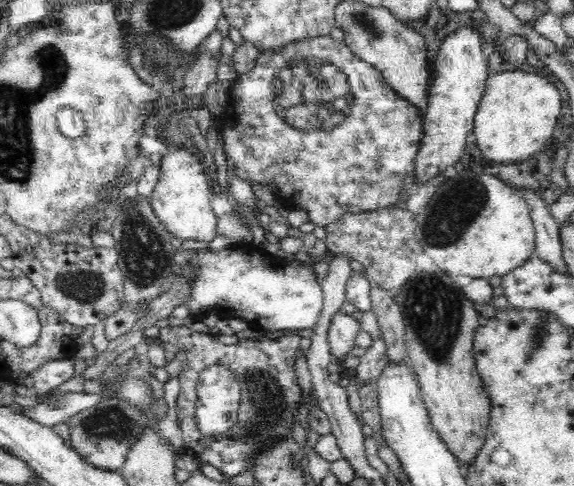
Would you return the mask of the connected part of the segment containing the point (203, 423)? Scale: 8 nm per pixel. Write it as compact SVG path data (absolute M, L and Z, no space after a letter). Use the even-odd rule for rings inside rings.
M212 365L200 373L196 390L195 419L199 432L204 436L218 436L230 430L238 418L241 395L245 391L242 381L226 365Z

